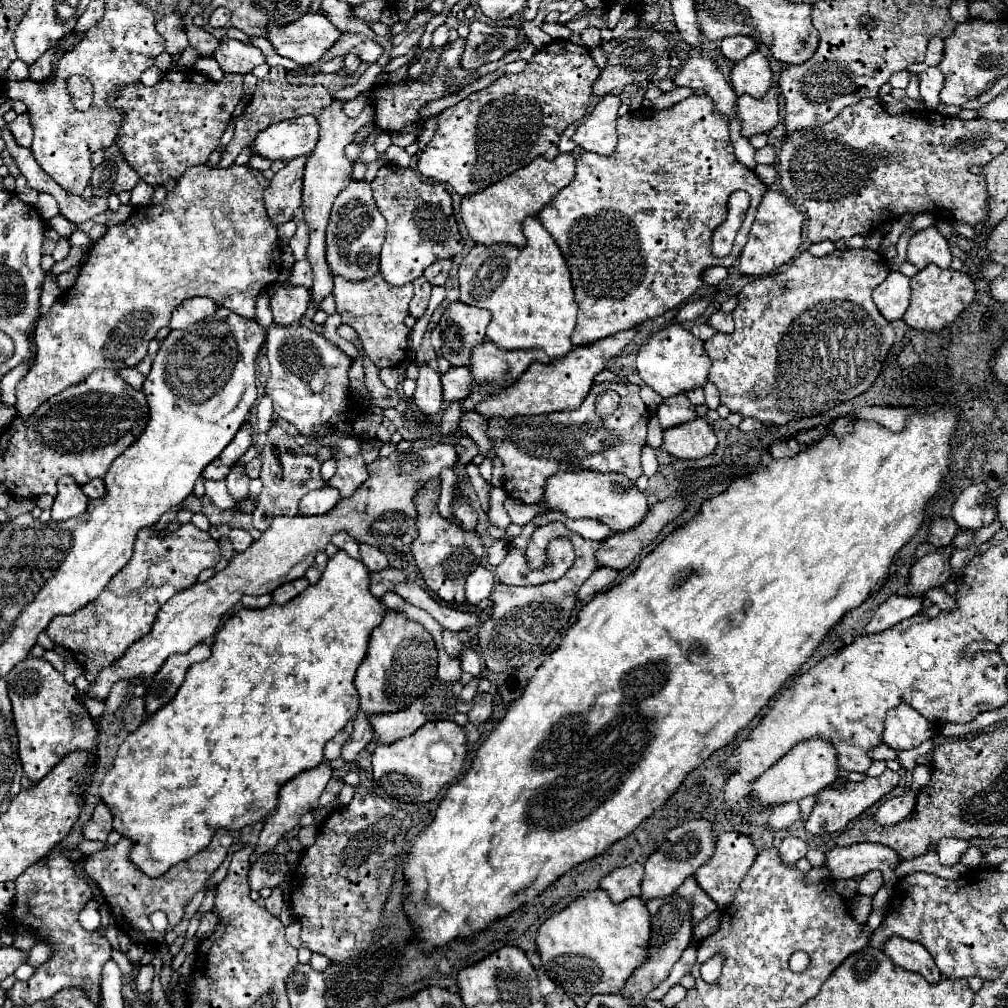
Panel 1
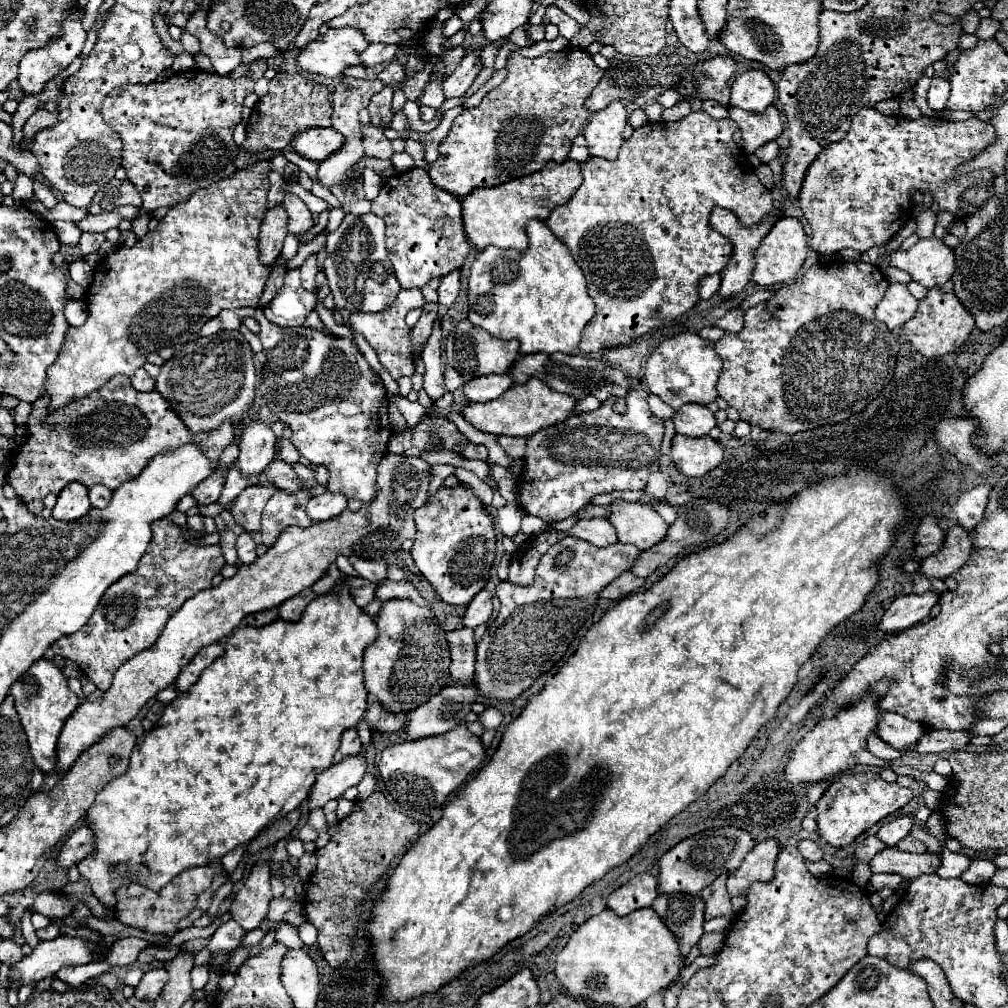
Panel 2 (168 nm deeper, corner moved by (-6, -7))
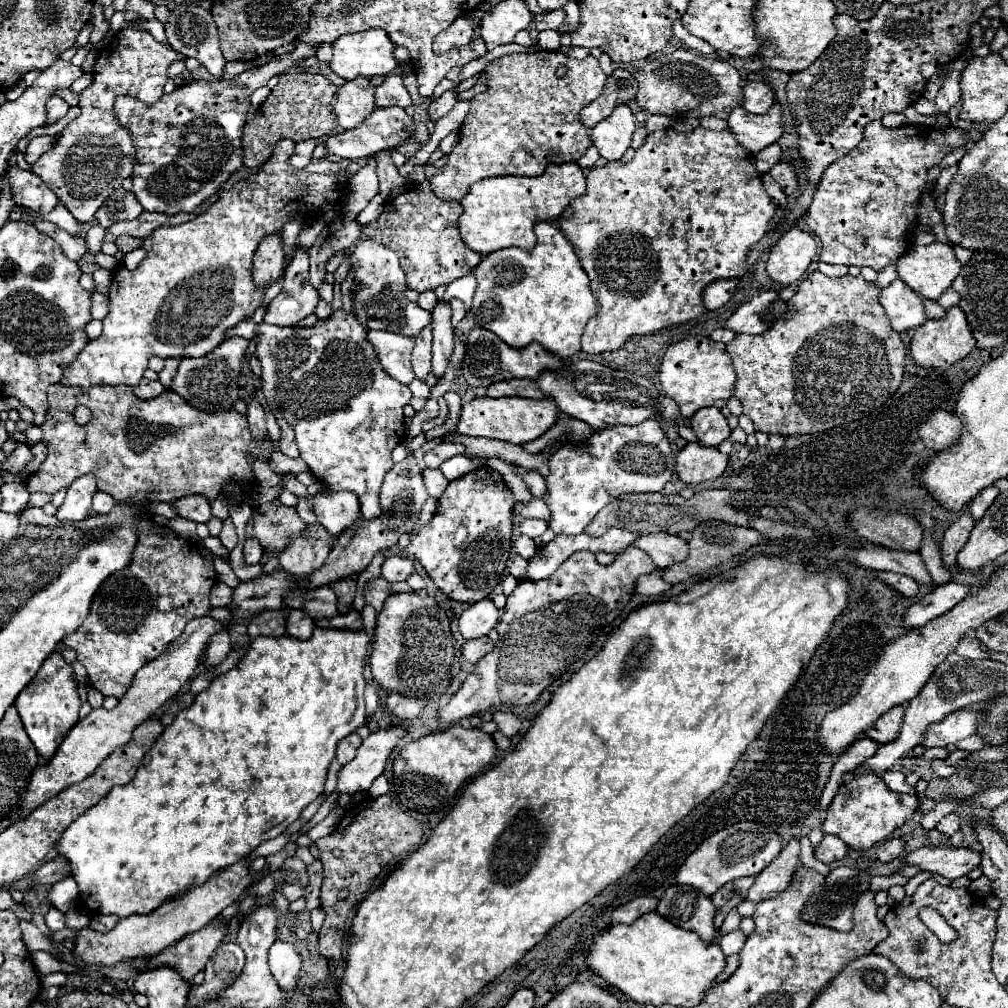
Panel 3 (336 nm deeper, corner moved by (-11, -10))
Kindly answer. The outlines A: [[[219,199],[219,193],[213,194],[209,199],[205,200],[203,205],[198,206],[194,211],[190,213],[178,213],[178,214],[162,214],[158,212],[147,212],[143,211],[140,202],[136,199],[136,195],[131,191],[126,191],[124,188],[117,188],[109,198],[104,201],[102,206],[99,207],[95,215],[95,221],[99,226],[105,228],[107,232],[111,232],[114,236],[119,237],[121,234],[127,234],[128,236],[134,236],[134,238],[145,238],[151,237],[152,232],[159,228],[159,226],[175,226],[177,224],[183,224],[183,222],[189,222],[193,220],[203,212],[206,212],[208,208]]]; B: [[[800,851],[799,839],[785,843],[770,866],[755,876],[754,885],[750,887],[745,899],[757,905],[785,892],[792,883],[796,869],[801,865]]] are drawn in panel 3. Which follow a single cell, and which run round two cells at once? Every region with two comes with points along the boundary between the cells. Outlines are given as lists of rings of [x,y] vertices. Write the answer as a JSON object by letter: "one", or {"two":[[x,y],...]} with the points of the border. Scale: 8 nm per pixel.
{"A":{"two":[[143,211],[133,219],[114,222],[106,229]]},"B":"one"}

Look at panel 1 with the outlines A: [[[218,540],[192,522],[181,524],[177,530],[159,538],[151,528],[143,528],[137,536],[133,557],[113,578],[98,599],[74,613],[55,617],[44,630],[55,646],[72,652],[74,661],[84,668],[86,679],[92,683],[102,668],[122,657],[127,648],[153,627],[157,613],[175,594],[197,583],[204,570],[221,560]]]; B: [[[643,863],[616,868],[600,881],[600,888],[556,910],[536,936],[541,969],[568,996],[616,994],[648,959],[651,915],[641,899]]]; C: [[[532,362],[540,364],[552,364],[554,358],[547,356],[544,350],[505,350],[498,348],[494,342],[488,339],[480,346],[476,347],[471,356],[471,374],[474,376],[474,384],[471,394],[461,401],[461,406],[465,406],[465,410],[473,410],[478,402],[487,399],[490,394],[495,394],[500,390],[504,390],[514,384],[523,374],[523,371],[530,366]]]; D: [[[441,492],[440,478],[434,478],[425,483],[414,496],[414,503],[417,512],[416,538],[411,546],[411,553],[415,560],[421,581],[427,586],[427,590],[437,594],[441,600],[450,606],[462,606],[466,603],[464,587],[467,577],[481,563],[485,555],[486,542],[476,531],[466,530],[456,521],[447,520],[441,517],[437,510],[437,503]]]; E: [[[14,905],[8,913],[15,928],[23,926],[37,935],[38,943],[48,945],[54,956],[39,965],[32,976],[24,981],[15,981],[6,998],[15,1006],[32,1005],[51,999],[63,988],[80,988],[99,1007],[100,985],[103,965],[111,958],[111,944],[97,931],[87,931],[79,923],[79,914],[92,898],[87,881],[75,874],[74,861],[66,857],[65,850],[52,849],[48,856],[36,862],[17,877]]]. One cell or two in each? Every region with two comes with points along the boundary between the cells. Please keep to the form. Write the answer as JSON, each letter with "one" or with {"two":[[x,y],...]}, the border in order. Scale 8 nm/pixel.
{"A":"one","B":{"two":[[600,888],[615,903],[627,897],[640,897]]},"C":"one","D":"one","E":"one"}

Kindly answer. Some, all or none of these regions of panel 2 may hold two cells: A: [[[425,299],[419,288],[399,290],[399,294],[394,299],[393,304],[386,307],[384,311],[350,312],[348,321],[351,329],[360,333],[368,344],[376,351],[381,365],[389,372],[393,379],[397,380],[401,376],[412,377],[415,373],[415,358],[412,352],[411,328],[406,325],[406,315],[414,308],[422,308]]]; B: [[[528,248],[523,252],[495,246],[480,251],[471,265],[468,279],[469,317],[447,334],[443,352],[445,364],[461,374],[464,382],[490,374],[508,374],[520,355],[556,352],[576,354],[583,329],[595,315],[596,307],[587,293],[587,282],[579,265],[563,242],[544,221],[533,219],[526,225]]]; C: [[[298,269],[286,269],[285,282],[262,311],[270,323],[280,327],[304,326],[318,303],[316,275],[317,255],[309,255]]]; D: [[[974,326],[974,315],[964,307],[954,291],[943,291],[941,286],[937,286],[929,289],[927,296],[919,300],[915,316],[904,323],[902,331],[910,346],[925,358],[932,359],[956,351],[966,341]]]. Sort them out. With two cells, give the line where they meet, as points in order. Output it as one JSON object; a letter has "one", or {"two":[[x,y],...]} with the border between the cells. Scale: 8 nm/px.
{"A":"one","B":{"two":[[468,318],[472,324],[500,338],[515,339],[519,343],[521,354]]},"C":{"two":[[299,268],[301,284],[307,290],[314,293]]},"D":"one"}

